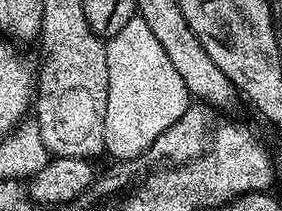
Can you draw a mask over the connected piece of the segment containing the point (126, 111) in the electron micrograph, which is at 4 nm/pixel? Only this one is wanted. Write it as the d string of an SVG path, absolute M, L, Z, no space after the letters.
M139 18L126 22L118 34L107 37L104 53L110 86L106 98L105 153L113 161L142 155L168 126L173 126L189 108L190 97L178 78L162 42L150 34L150 26Z

